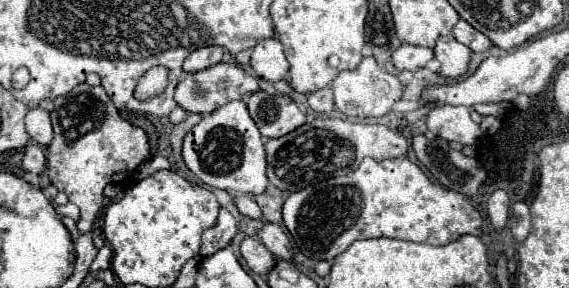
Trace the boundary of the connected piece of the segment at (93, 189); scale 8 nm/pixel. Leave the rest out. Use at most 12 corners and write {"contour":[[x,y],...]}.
{"contour":[[102,86],[56,98],[50,182],[84,234],[150,156]]}

